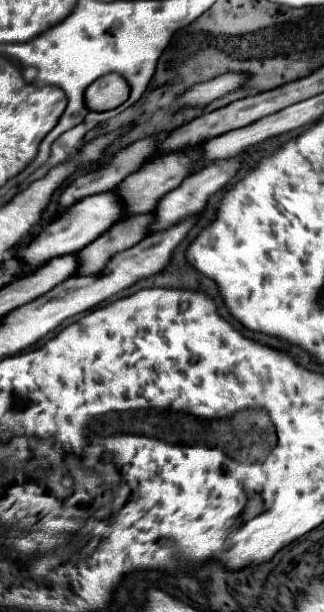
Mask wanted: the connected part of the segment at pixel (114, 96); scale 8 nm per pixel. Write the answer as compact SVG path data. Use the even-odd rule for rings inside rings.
M108 73L96 79L86 89L86 105L90 111L110 111L122 105L130 97L128 81L118 73Z

